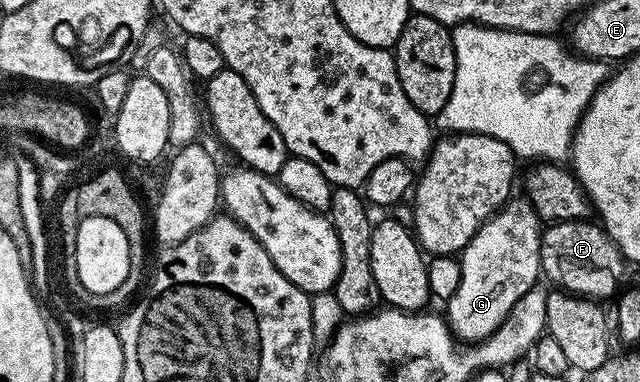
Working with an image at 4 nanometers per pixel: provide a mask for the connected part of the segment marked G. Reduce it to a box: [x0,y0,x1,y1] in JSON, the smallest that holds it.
[445,200,541,343]

